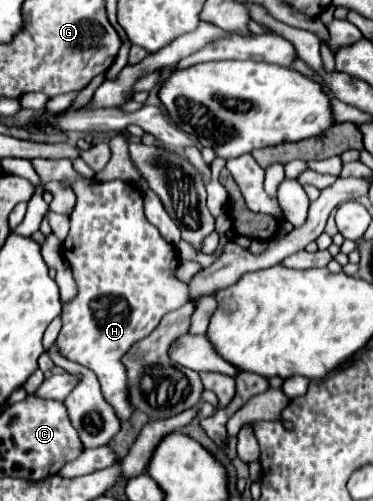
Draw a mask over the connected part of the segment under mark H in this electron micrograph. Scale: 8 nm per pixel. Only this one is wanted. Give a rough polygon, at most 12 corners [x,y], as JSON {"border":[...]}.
{"border":[[32,159],[76,193],[62,255],[78,293],[56,339],[120,419],[120,359],[186,303],[142,193],[72,159]]}

